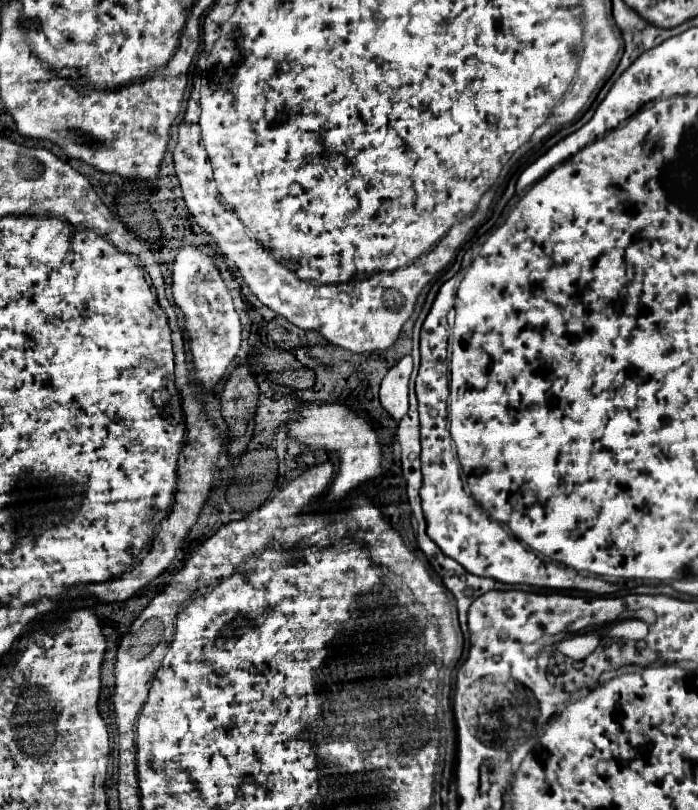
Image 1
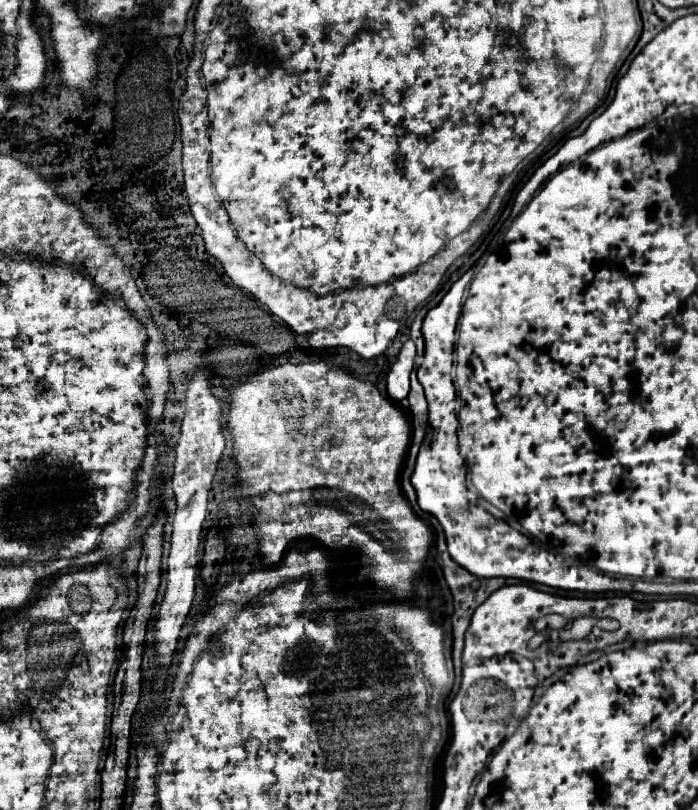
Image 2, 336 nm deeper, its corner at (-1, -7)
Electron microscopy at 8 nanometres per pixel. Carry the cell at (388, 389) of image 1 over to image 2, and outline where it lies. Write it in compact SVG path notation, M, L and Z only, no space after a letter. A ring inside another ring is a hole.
M409 339L397 355L395 365L387 375L387 393L393 401L403 401L409 393L409 375L415 365L415 343Z

